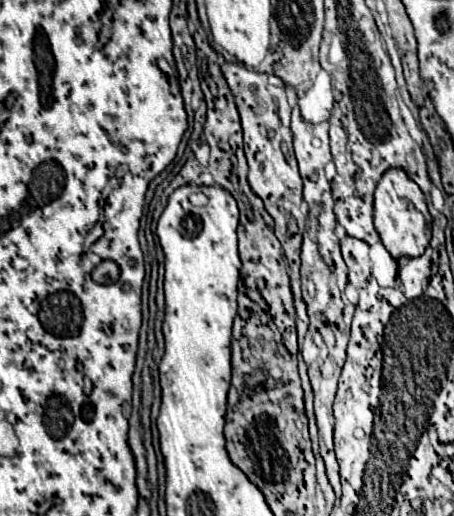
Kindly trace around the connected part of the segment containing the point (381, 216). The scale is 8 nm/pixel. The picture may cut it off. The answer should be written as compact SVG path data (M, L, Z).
M392 167L388 169L374 193L374 227L384 243L384 247L390 251L392 257L416 257L422 255L424 249L430 243L430 227L432 217L428 213L428 205L424 201L424 193L420 187L406 175L406 171Z

